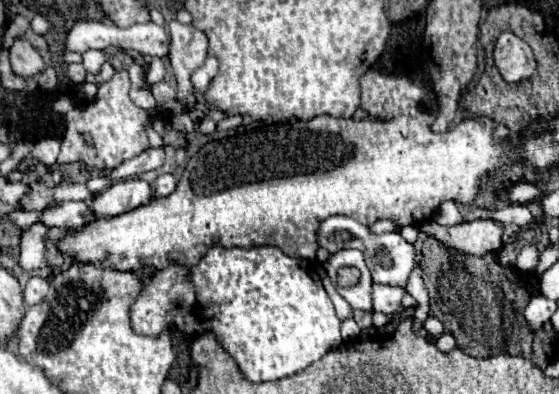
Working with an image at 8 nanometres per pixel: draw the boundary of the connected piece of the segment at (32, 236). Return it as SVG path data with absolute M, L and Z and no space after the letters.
M34 222L20 238L20 266L24 270L38 270L46 266L46 236L50 226Z

